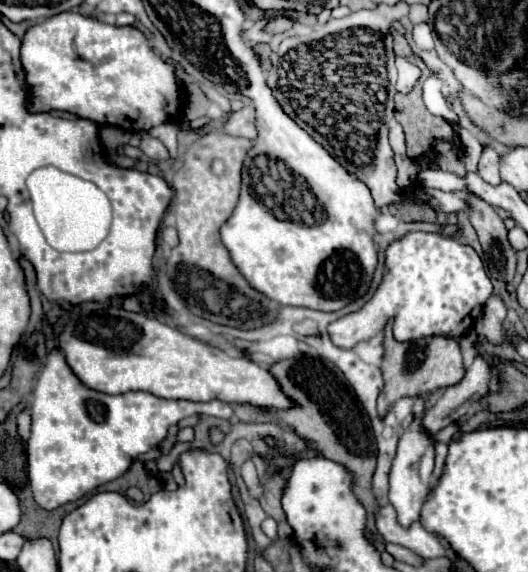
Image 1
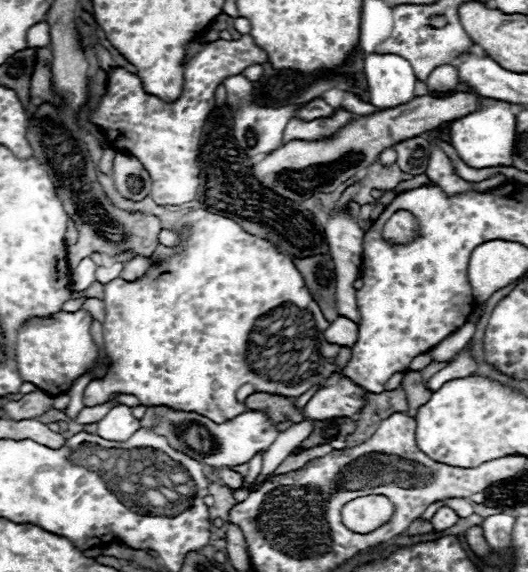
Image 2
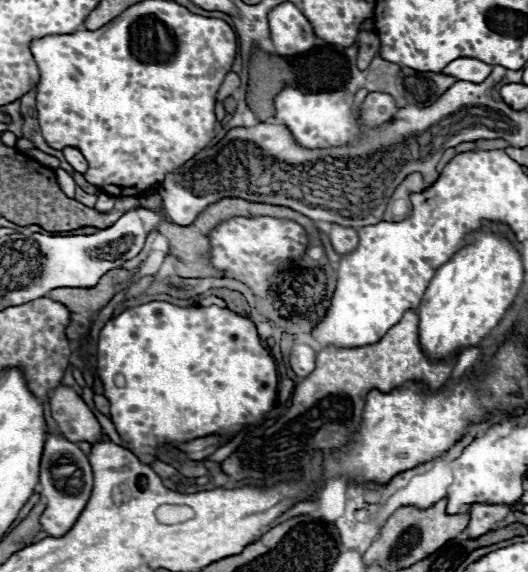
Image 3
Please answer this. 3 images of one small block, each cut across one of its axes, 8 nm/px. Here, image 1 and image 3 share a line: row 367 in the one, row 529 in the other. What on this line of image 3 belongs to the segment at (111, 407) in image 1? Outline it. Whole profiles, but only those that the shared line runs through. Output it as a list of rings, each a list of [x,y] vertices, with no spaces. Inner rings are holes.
[[[48,432],[40,462],[40,486],[40,502],[46,506],[44,514],[40,516],[40,524],[48,536],[64,536],[78,520],[92,492],[92,468],[88,456],[76,442],[70,442],[62,434]]]

